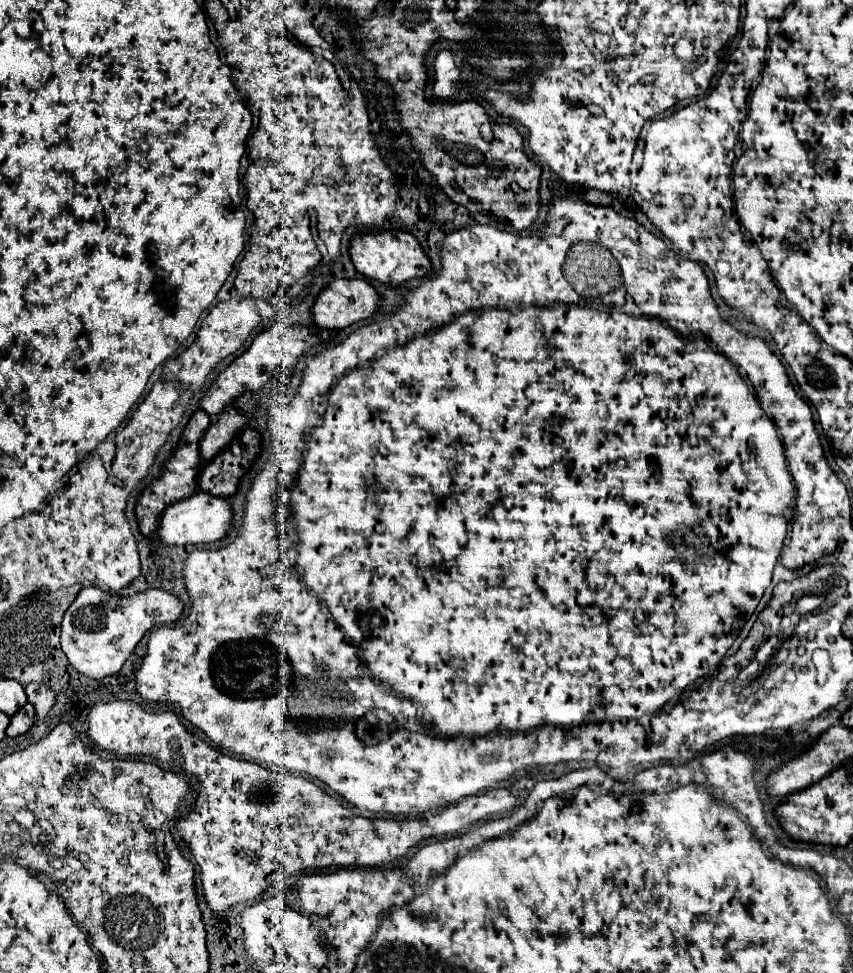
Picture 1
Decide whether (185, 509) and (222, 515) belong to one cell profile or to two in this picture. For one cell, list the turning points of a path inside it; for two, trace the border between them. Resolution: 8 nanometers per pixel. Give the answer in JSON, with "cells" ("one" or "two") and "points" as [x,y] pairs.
{"cells":"one","points":[[204,517]]}

